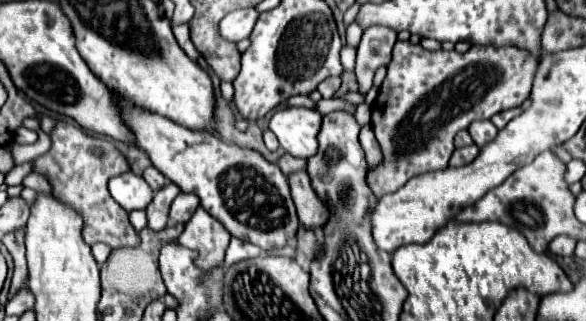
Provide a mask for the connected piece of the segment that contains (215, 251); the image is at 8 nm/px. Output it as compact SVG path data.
M202 207L196 209L182 235L176 239L178 245L198 253L196 265L200 265L204 273L208 273L208 269L216 269L216 265L222 265L228 241L230 233L224 229L224 225Z

